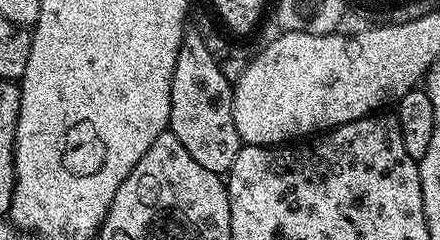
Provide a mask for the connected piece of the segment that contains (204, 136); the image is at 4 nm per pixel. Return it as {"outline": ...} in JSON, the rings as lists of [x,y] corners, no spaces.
{"outline":[[[190,30],[183,35],[182,45],[176,54],[176,70],[172,70],[169,131],[180,138],[184,150],[188,150],[188,154],[192,154],[204,170],[226,174],[232,162],[236,162],[236,154],[243,143],[236,130],[234,85],[222,68],[223,65],[208,54],[197,31]]]}

